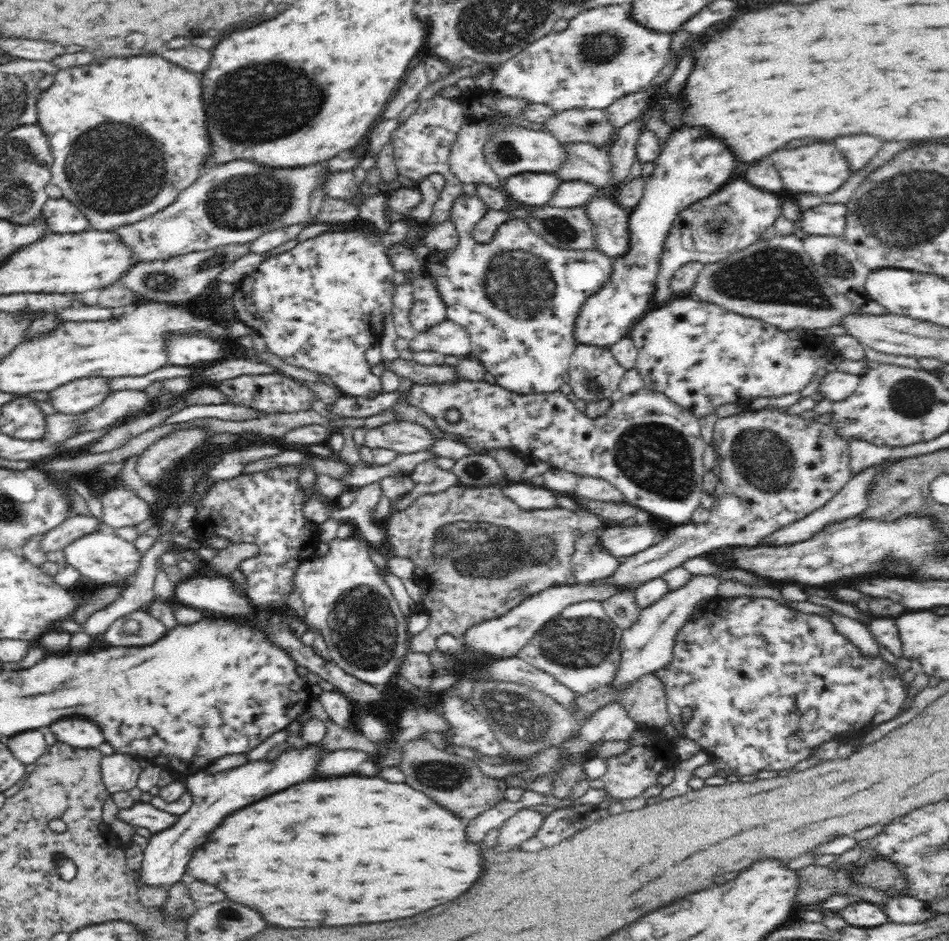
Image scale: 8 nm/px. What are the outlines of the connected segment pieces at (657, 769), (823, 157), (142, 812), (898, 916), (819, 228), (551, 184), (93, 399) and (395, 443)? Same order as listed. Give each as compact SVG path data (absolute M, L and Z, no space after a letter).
M659 729L636 730L628 738L629 748L626 752L616 756L604 758L606 772L601 776L604 789L609 797L617 799L636 798L644 790L654 786L664 768L679 770L681 760L674 751L674 743L670 741Z
M812 144L812 146L794 148L794 150L778 150L770 158L776 170L780 172L788 194L792 192L832 194L850 178L850 166L846 158L842 158L842 154L836 150L834 144Z
M145 797L132 808L119 808L116 817L133 827L147 828L153 834L170 828L179 816L154 807Z
M908 895L890 896L882 910L890 921L901 925L923 923L931 918L932 912L928 904Z
M822 203L817 207L805 209L796 220L795 227L818 236L844 236L847 221L847 205Z
M526 172L504 180L503 190L532 208L549 205L562 180L554 173Z
M104 377L81 378L48 394L48 403L57 413L77 415L98 406L111 391Z
M391 421L367 430L364 444L372 449L386 448L399 454L412 454L428 451L438 441L436 435L423 425L407 421Z

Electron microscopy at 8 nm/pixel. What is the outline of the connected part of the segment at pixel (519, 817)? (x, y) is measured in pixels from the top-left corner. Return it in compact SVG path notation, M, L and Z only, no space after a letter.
M530 809L519 810L511 816L498 830L498 842L494 846L496 852L508 852L510 848L526 842L540 830L545 817L540 812Z

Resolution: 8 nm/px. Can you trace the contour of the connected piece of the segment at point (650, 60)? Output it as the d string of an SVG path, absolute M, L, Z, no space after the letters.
M610 5L598 7L595 9L585 10L578 16L569 20L569 26L564 31L552 32L539 38L536 42L530 43L526 48L523 48L515 57L510 58L506 62L499 64L495 71L495 77L492 80L491 90L503 94L504 96L513 96L514 98L524 98L538 105L547 105L552 107L556 112L564 112L576 108L606 110L613 105L619 98L632 94L638 90L652 90L650 84L654 80L654 76L666 66L668 58L670 58L670 33L658 33L646 29L642 25L638 25L636 21L630 17L629 6L625 5Z

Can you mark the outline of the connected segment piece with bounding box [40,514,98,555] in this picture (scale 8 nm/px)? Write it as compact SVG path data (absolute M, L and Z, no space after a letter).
M71 514L40 538L40 549L46 554L56 552L60 555L63 548L71 545L77 538L93 533L96 526L98 520L95 517Z

